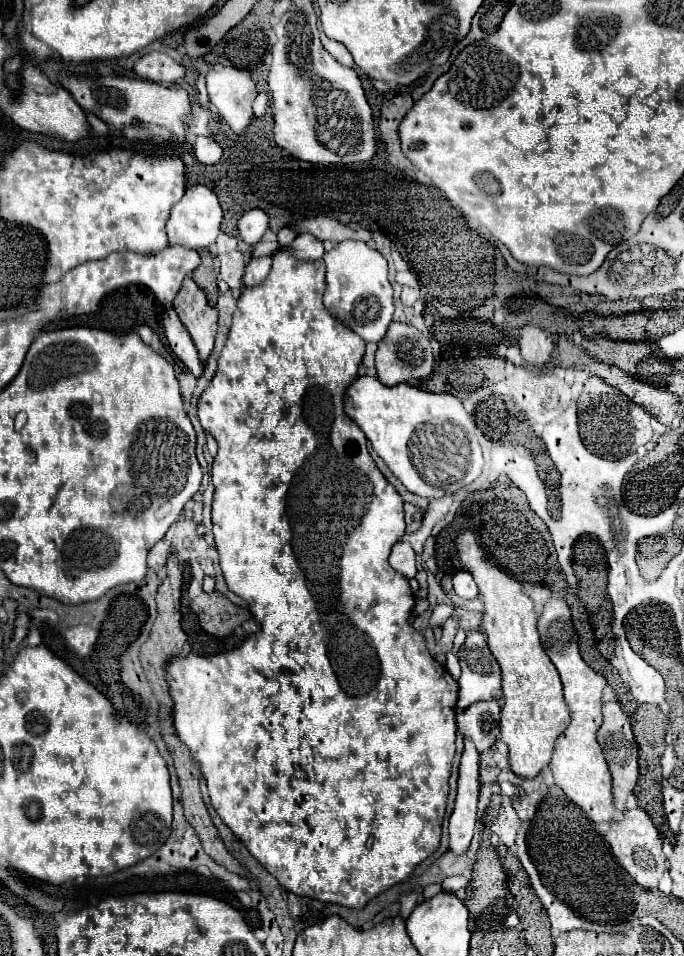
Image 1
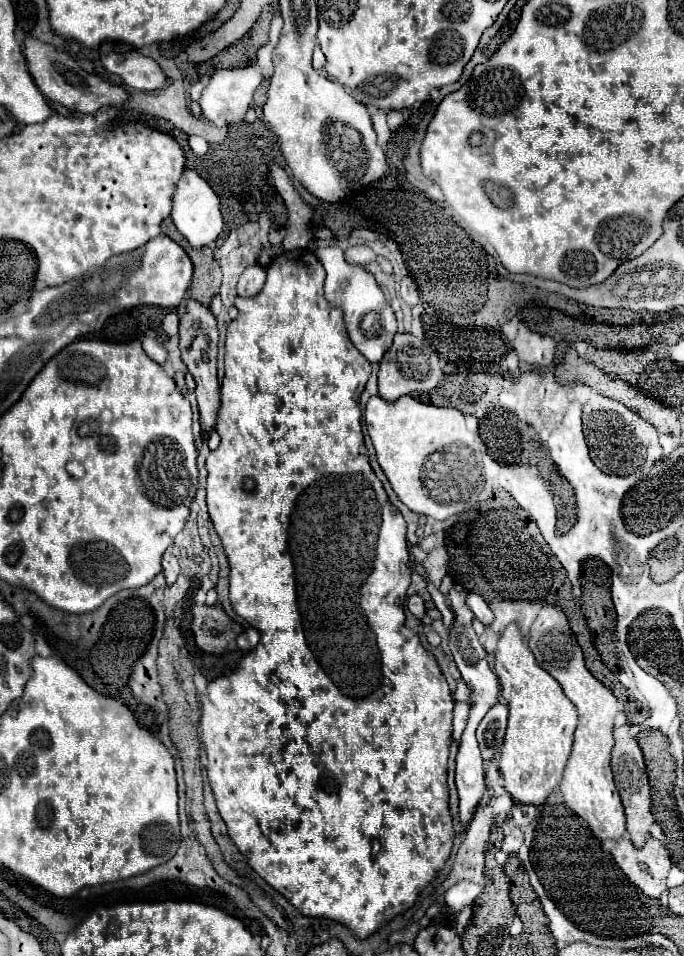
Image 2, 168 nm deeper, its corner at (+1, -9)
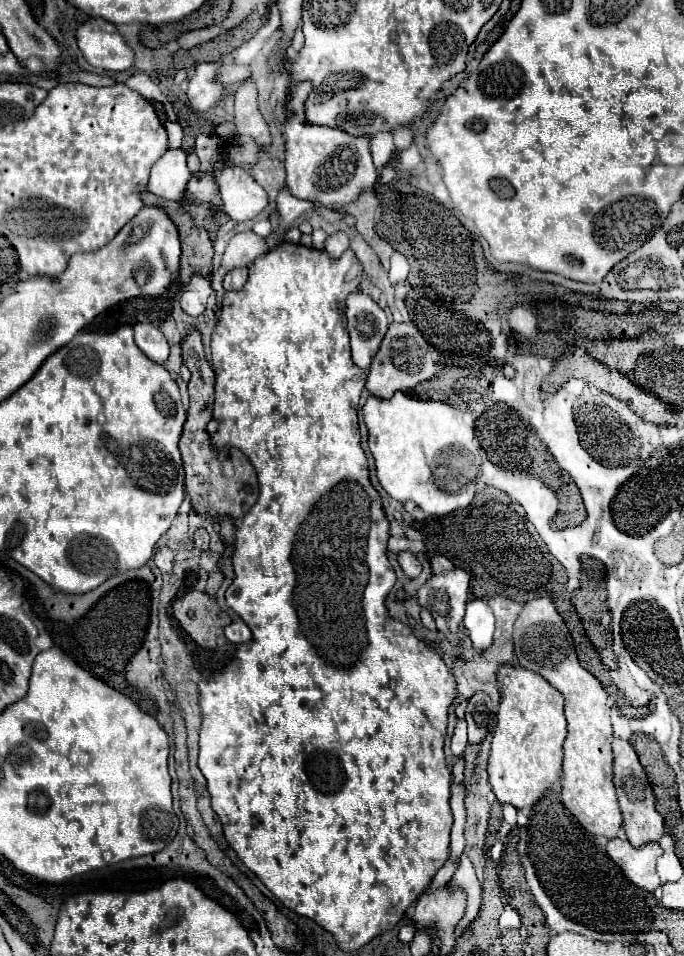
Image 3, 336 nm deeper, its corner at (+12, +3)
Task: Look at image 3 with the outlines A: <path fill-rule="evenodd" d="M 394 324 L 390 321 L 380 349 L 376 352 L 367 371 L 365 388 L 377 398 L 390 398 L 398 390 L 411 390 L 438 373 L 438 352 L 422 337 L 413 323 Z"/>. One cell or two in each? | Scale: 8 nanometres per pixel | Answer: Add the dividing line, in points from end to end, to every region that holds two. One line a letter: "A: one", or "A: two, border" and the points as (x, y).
A: one

